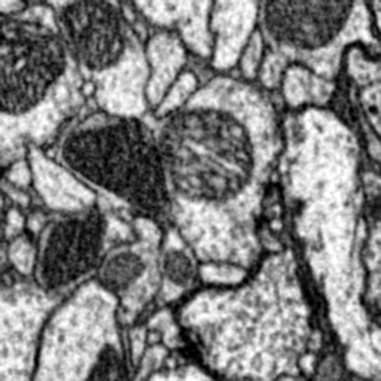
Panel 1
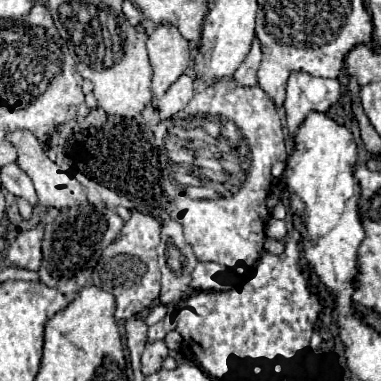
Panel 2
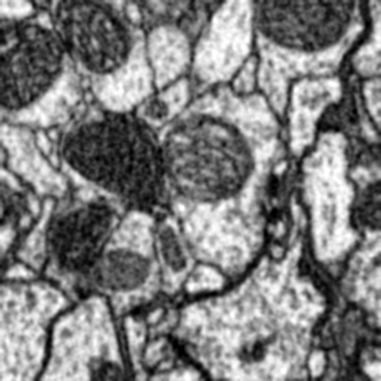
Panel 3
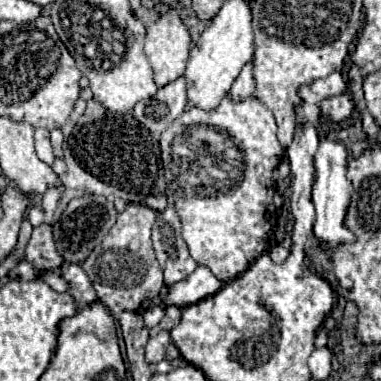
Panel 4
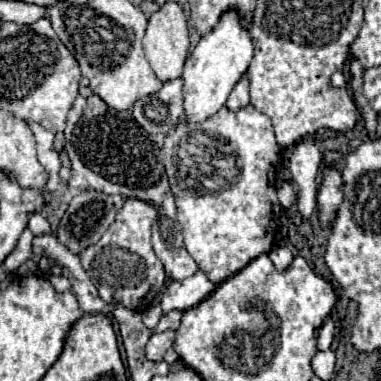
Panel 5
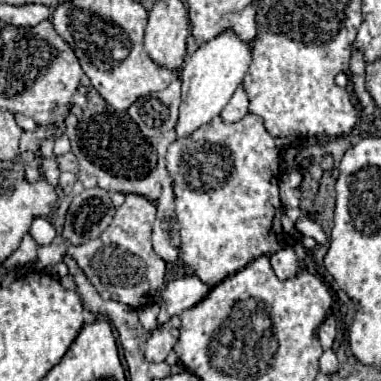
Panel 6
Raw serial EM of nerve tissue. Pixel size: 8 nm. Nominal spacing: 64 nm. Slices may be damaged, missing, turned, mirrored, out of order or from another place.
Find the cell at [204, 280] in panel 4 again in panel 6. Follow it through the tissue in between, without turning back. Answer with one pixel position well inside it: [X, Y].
[181, 295]

